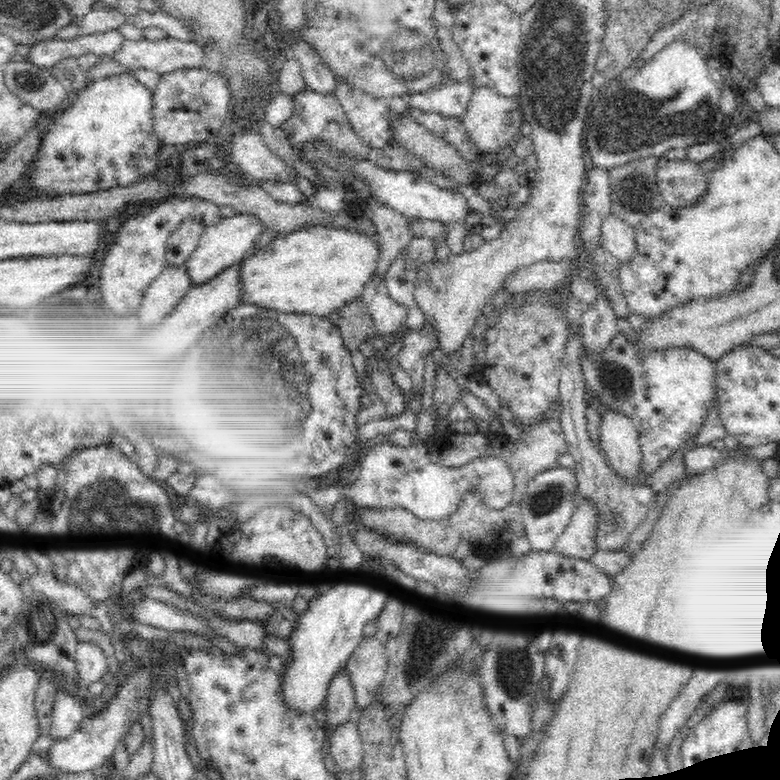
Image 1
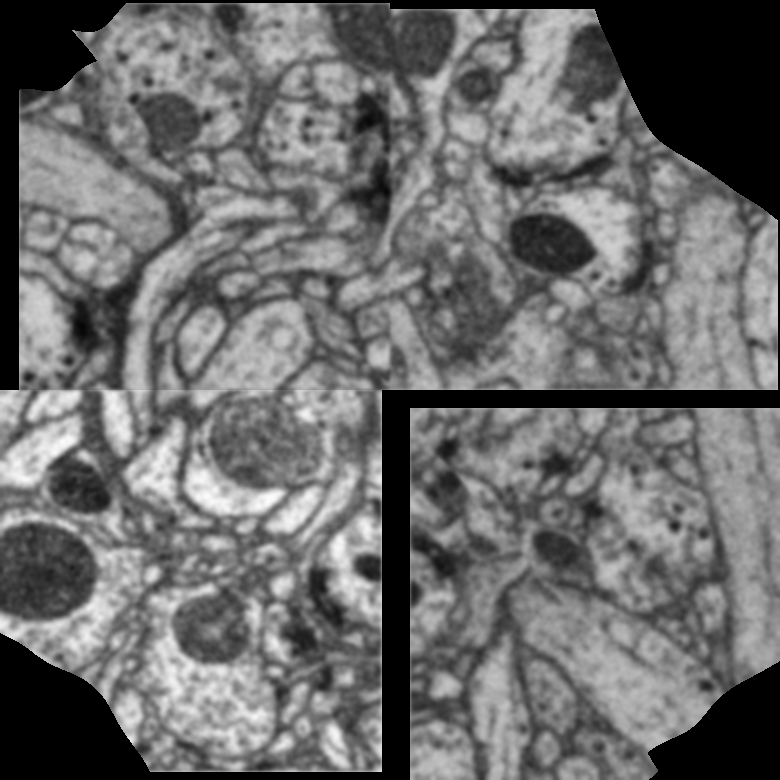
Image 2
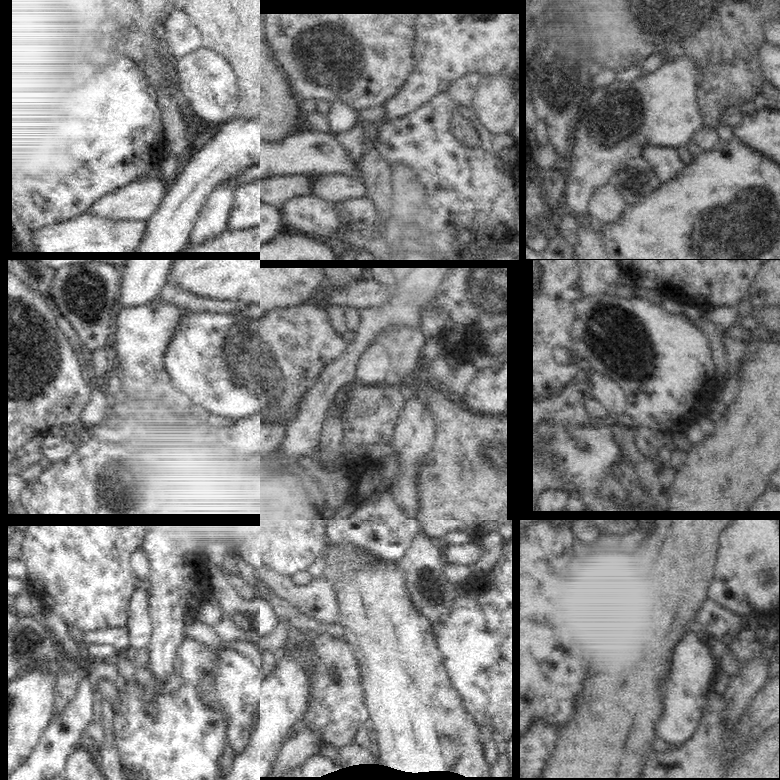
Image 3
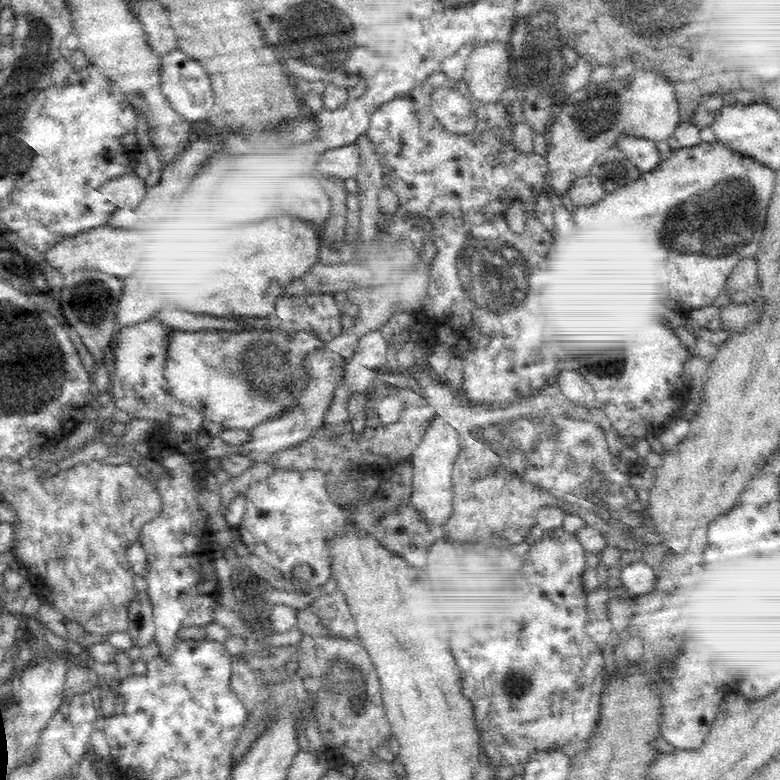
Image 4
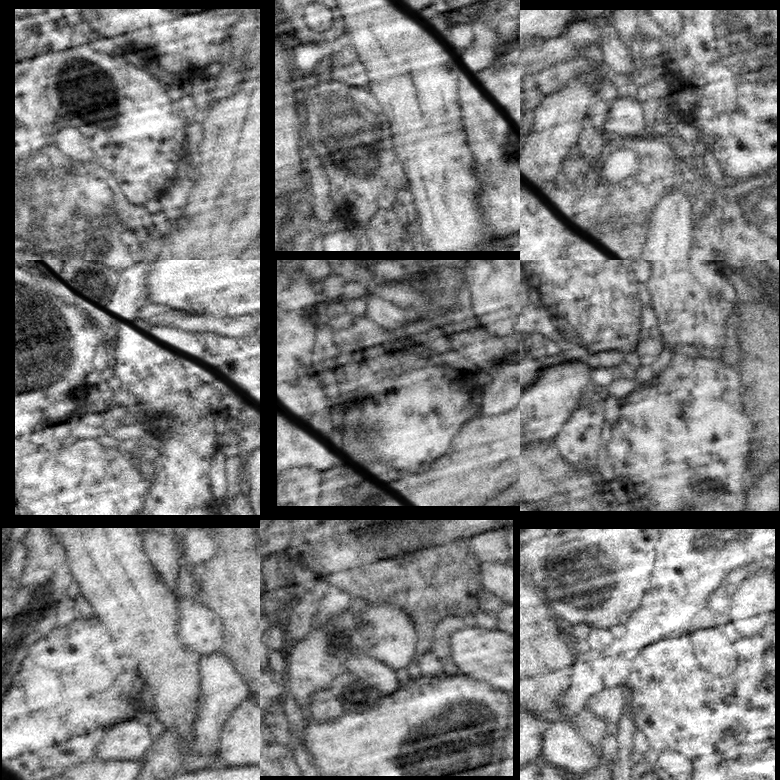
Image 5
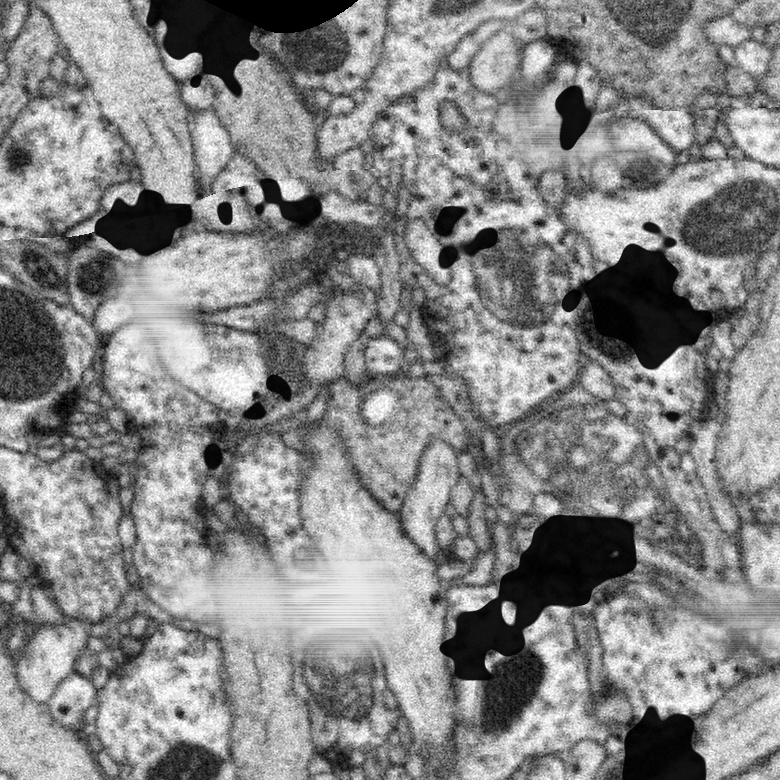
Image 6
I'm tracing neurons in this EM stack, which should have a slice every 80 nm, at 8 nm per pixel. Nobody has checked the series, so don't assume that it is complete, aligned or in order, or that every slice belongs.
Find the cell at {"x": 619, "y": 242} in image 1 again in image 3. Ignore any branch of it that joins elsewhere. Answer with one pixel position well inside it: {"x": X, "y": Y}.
{"x": 606, "y": 204}

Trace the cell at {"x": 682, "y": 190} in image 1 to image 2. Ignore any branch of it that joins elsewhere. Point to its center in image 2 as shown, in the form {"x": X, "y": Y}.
{"x": 496, "y": 55}

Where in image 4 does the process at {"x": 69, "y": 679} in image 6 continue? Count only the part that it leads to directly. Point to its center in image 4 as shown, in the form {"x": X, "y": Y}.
{"x": 64, "y": 740}

